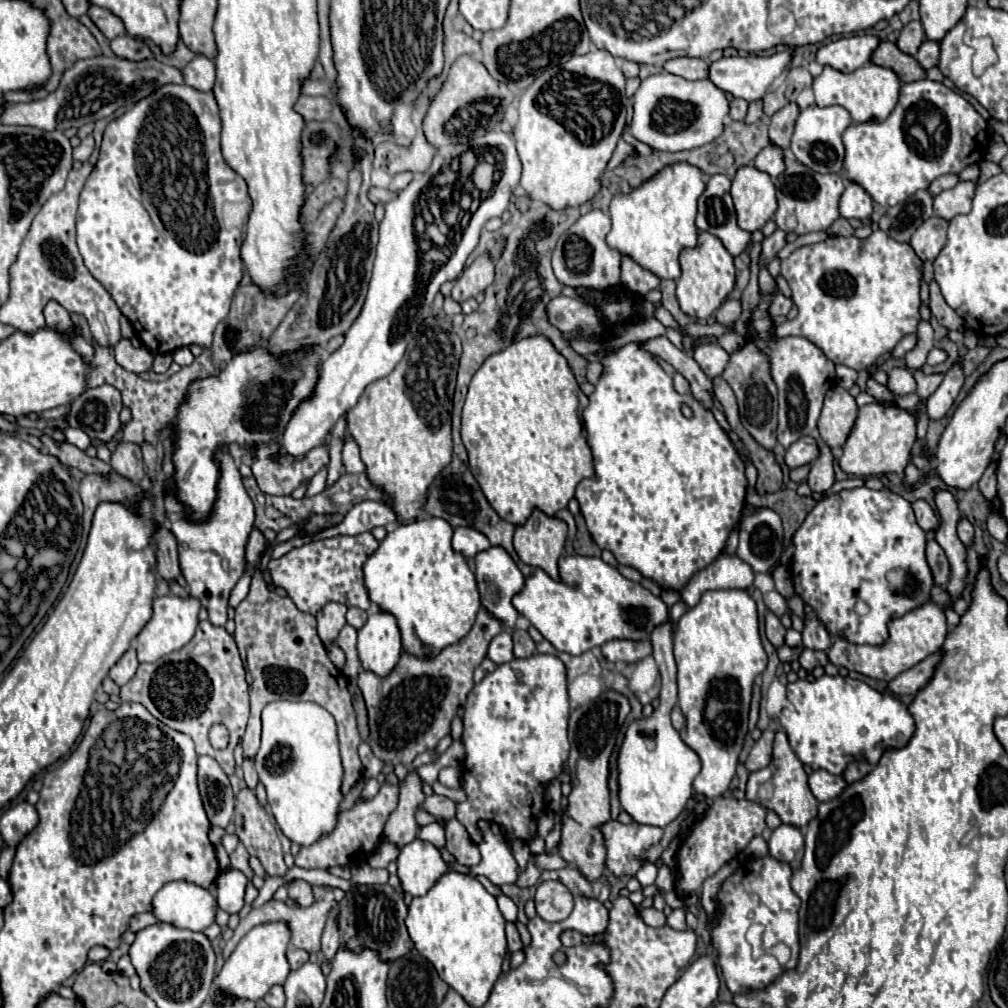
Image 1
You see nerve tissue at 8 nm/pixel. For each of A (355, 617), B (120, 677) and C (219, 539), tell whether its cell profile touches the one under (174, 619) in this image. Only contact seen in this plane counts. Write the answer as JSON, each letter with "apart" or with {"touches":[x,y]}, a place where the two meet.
{"A":"apart","B":{"touches":[136,654]},"C":{"touches":[197,599]}}

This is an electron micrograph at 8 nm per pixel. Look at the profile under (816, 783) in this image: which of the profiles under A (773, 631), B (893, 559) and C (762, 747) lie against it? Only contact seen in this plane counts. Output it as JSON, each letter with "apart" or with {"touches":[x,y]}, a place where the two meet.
{"A":"apart","B":"apart","C":"apart"}

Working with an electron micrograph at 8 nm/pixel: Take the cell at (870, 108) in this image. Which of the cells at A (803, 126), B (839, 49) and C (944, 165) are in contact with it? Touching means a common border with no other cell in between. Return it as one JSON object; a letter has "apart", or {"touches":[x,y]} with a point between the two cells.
{"A":{"touches":[837,105]},"B":{"touches":[844,71]},"C":{"touches":[887,116]}}

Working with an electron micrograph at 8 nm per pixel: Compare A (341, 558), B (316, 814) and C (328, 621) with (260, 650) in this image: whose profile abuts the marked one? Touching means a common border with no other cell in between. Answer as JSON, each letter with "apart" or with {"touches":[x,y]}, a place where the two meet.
{"A":{"touches":[297,607]},"B":{"touches":[321,707]},"C":{"touches":[317,632]}}

